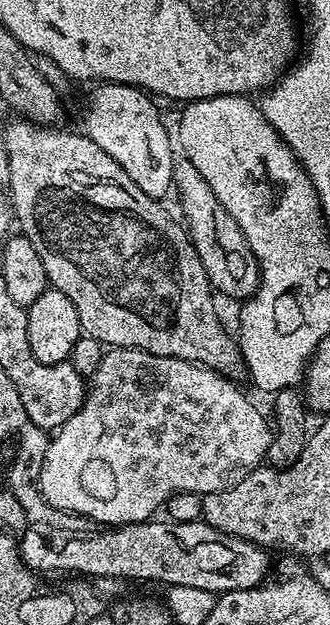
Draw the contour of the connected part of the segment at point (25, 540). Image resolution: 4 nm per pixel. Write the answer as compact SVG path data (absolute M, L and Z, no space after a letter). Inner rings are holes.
M130 522L124 526L99 528L82 536L67 536L63 542L54 542L52 535L45 532L44 527L34 524L18 539L21 560L33 572L52 570L55 574L73 574L69 576L86 576L93 578L132 578L135 582L163 582L164 587L180 586L181 588L205 588L215 595L228 594L231 590L248 590L257 588L268 581L268 551L262 546L241 540L237 536L229 536L208 522Z

